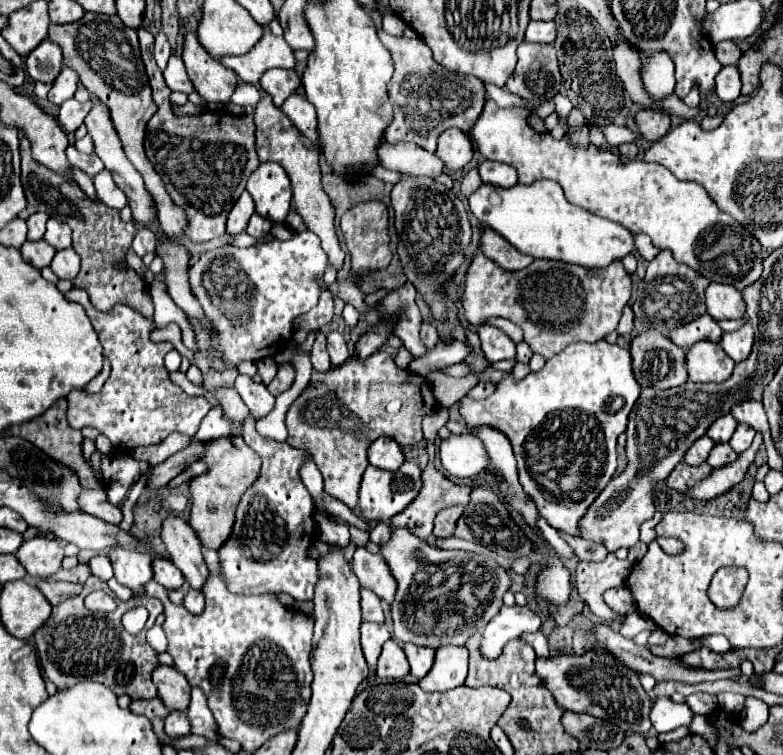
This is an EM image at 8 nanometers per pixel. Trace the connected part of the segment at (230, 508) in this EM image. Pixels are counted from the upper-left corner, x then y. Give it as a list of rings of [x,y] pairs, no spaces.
[[[226,436],[218,440],[204,442],[204,456],[200,462],[206,464],[206,472],[190,480],[190,526],[202,540],[202,544],[210,546],[212,550],[218,550],[222,542],[230,536],[232,524],[234,524],[234,506],[238,504],[238,498],[242,496],[242,490],[250,486],[254,476],[258,476],[260,470],[260,458],[258,454],[246,446],[242,436]]]

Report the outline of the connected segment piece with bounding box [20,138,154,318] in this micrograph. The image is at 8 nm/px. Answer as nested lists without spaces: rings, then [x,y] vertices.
[[[20,138],[20,156],[22,156],[22,186],[28,198],[28,208],[20,214],[20,218],[26,220],[34,212],[46,212],[50,216],[74,220],[66,222],[74,232],[72,248],[82,258],[82,268],[74,280],[74,286],[86,290],[92,304],[98,310],[110,310],[110,306],[122,302],[136,308],[142,316],[152,318],[154,306],[148,292],[148,284],[130,268],[126,272],[114,270],[114,262],[126,256],[126,250],[136,234],[136,228],[128,222],[122,222],[118,210],[88,200],[88,196],[78,188],[78,184],[66,182],[62,176],[54,174],[52,170],[46,170],[46,166],[38,166],[30,158],[30,142],[26,142],[26,138]]]

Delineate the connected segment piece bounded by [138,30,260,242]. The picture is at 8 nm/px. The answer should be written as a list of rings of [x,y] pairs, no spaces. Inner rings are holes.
[[[146,30],[138,34],[142,60],[146,66],[146,74],[150,78],[150,86],[154,92],[154,102],[158,104],[158,112],[150,118],[146,126],[146,156],[162,176],[166,190],[172,200],[182,206],[190,218],[190,226],[186,228],[186,236],[192,242],[208,242],[226,232],[226,218],[232,210],[236,198],[246,190],[246,180],[252,170],[258,168],[260,160],[254,146],[254,120],[252,114],[230,116],[224,110],[204,114],[204,130],[196,136],[192,134],[194,116],[174,116],[168,104],[170,88],[164,82],[160,68],[152,58],[154,36]],[[208,124],[208,126],[206,126]],[[200,138],[200,140],[192,140]]]

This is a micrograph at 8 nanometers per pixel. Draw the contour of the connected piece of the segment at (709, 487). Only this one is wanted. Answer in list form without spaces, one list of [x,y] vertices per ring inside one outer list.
[[[757,432],[750,448],[746,452],[742,452],[736,462],[732,462],[730,466],[714,468],[710,478],[698,482],[698,486],[694,486],[694,490],[688,490],[686,494],[692,498],[698,498],[698,500],[708,500],[708,498],[716,498],[716,496],[728,492],[732,486],[736,486],[744,478],[744,472],[752,464],[762,443],[762,434]]]

